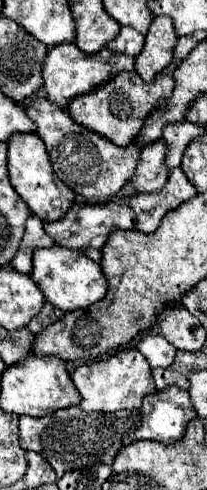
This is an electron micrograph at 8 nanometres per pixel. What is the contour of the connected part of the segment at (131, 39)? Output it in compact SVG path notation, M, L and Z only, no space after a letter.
M120 28L120 34L106 44L108 50L114 50L114 52L122 52L126 56L138 56L140 54L140 48L144 44L144 36L140 32L136 32L134 28Z

